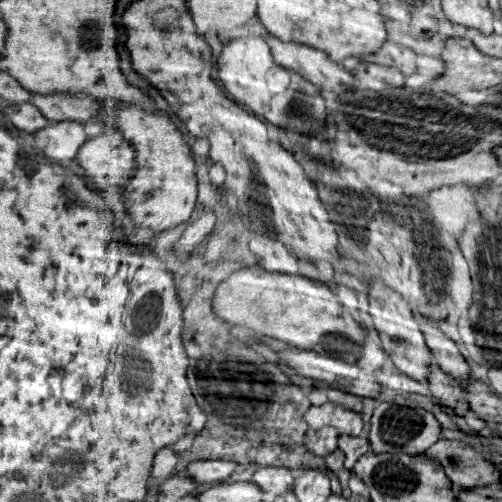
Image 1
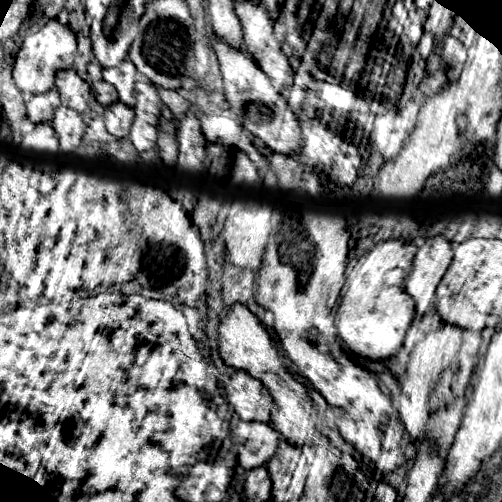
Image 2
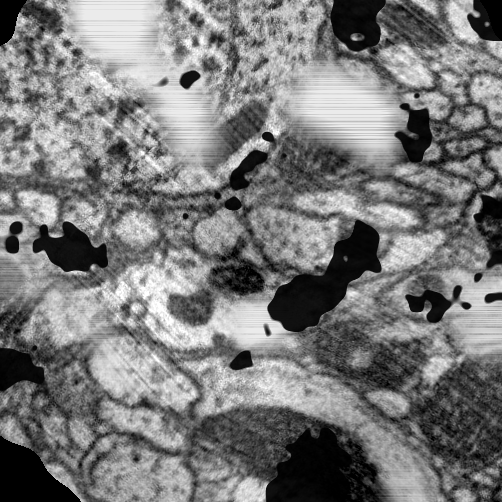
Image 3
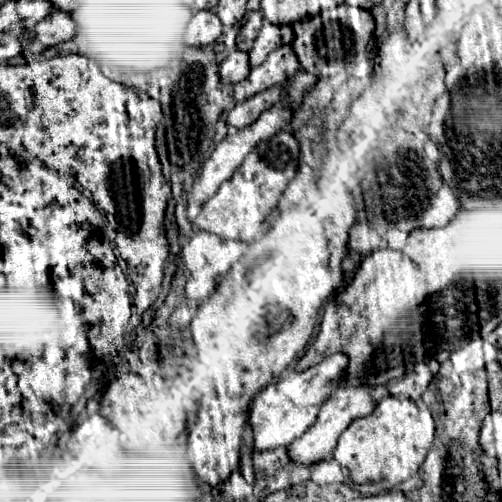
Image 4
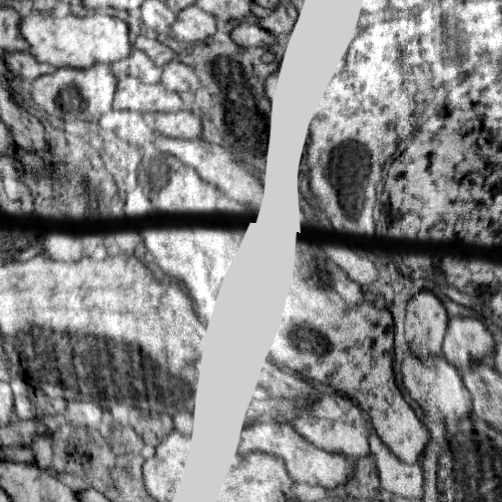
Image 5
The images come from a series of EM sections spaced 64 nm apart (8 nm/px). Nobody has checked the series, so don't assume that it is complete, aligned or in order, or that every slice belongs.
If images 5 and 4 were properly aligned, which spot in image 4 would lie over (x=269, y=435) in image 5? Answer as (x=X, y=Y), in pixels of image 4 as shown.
(x=336, y=408)

